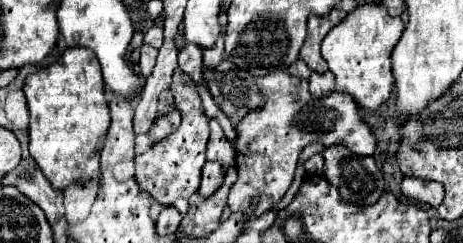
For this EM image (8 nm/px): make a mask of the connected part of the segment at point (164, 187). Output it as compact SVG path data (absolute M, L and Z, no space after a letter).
M181 68L173 74L171 92L175 96L175 108L181 112L181 126L165 140L153 144L147 152L135 156L135 180L149 192L151 198L163 206L171 206L177 198L189 198L197 192L209 140L209 118L205 116L199 92Z

